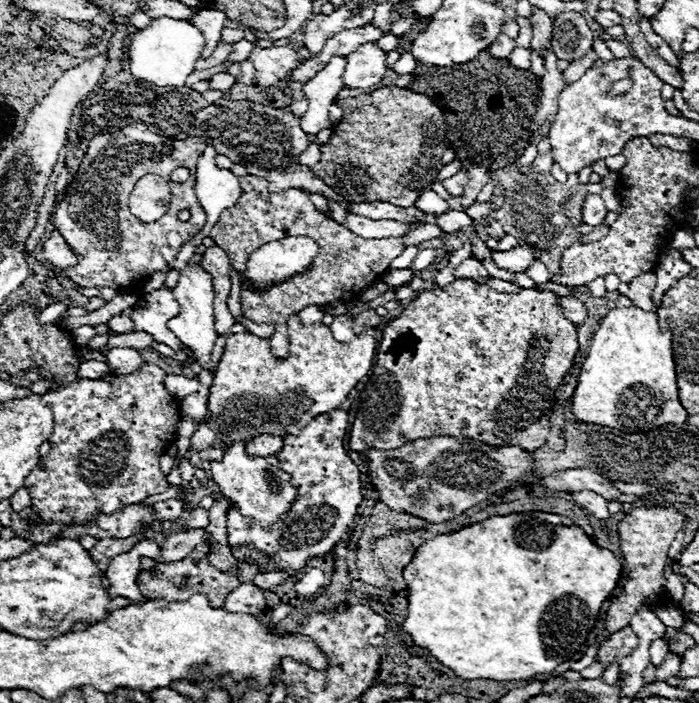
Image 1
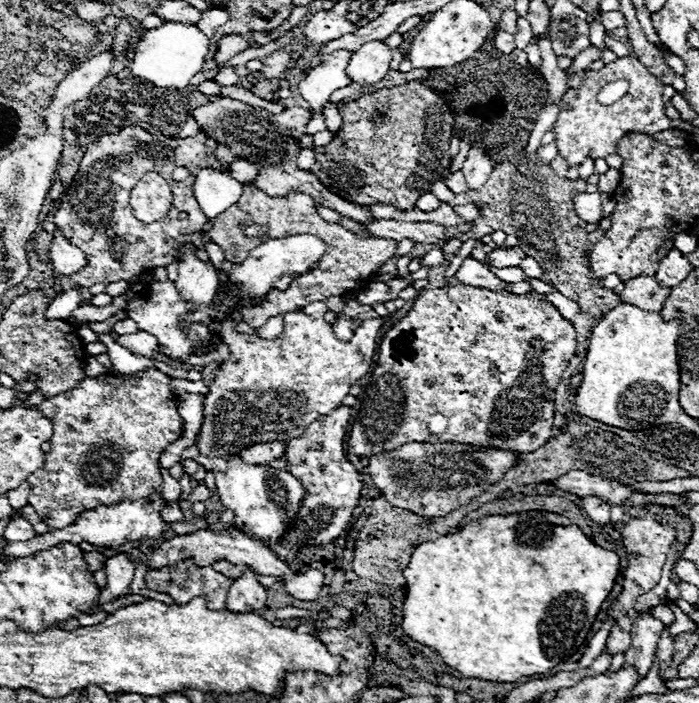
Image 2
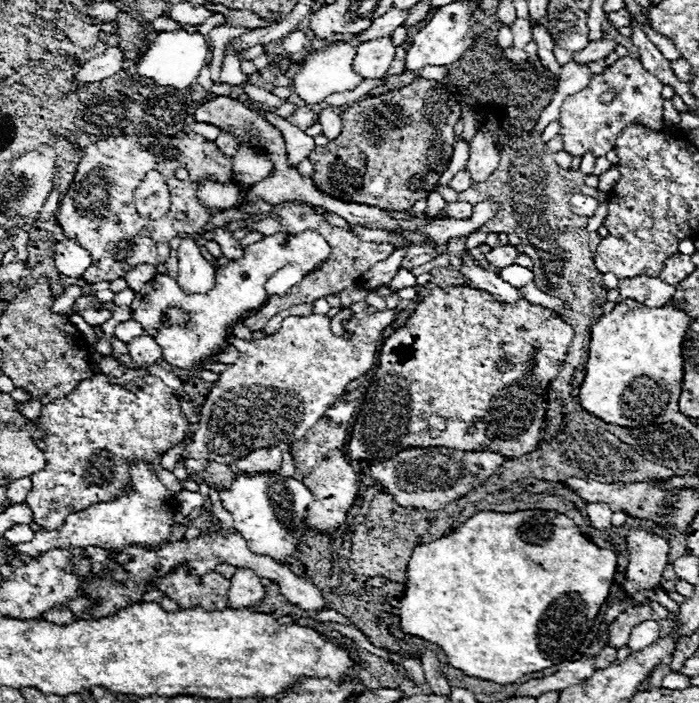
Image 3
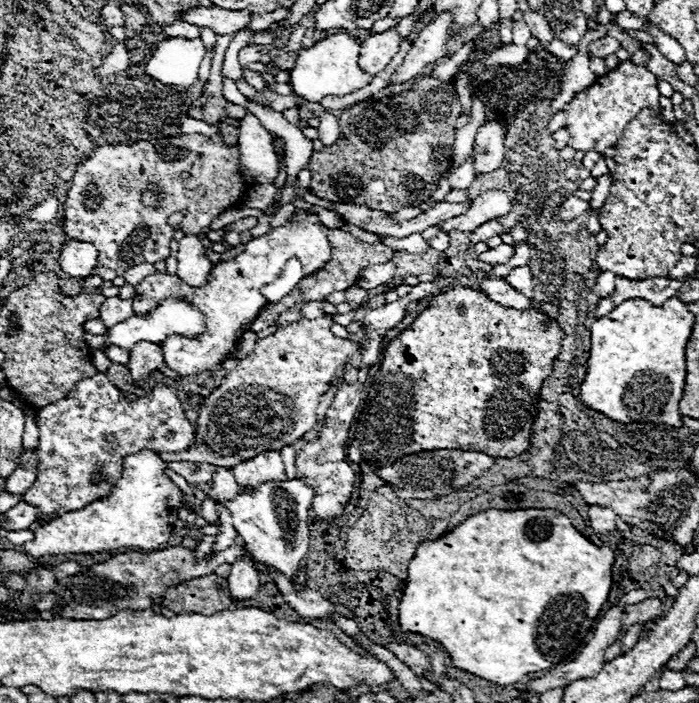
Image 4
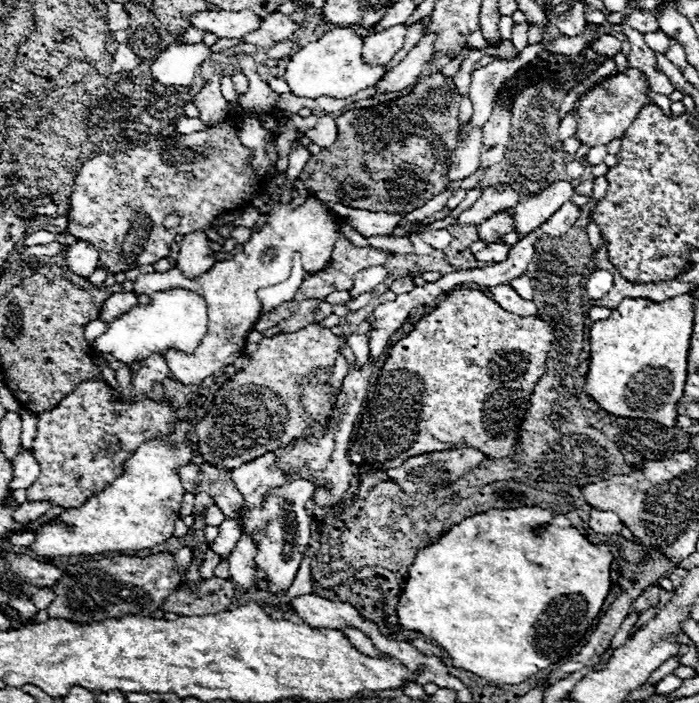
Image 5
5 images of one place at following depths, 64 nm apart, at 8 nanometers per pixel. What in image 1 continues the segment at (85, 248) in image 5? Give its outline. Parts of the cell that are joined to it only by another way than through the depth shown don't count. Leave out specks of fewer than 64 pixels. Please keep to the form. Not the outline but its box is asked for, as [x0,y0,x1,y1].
[44,230,78,270]

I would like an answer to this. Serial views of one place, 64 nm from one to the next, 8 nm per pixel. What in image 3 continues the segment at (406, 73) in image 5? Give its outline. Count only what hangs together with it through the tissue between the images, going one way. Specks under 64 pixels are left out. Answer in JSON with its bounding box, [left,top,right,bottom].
[404,2,499,72]

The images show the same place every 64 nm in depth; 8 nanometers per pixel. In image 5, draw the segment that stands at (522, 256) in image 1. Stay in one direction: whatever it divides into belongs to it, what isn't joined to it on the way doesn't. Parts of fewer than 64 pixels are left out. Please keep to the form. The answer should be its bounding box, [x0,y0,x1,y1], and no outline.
[476,242,510,262]

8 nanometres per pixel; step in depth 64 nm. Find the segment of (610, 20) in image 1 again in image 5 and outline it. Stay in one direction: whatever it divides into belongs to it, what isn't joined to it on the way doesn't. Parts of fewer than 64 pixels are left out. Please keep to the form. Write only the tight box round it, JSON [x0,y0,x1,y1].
[624,10,658,34]

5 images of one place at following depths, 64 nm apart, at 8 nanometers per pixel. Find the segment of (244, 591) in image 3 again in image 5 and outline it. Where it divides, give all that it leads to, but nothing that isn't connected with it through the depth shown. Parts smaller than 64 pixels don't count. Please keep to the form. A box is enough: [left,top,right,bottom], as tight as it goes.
[230,534,256,588]

